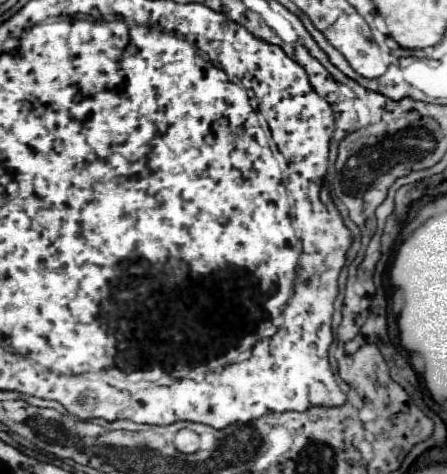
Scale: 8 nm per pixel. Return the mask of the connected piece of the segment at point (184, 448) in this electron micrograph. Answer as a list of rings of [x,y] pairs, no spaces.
[[[178,430],[176,438],[174,438],[174,446],[182,452],[182,454],[192,454],[200,448],[200,436],[192,430]]]

